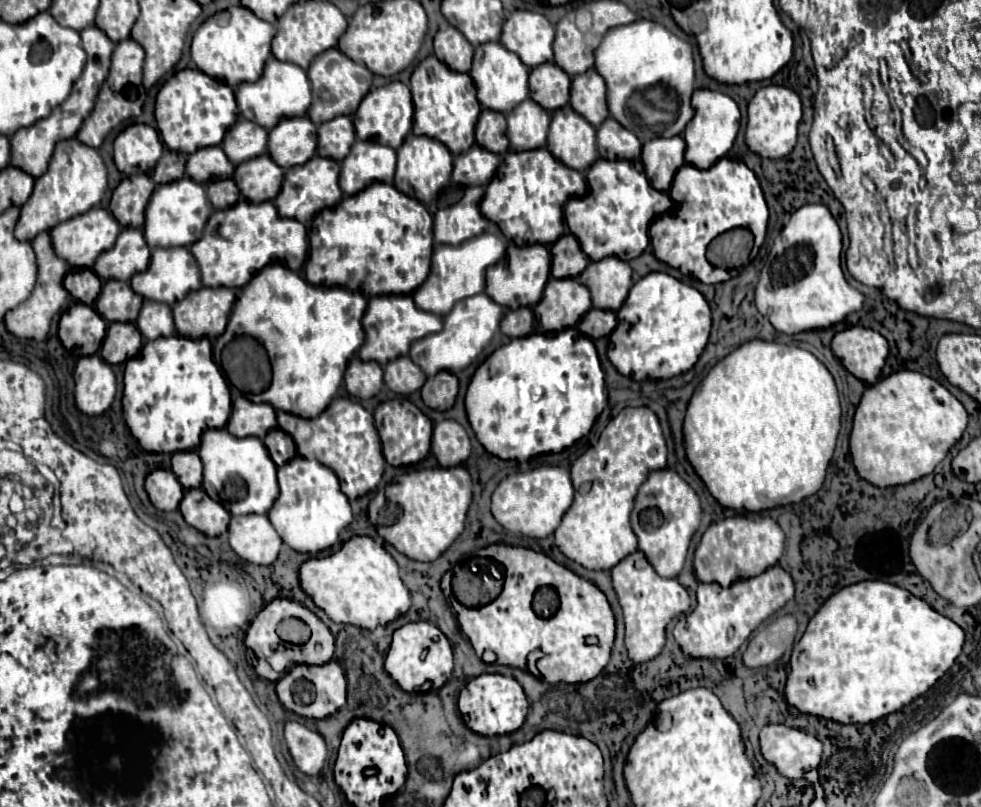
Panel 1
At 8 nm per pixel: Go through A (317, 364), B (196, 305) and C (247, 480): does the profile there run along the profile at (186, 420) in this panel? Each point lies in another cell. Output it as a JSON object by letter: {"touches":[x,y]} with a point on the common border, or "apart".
{"A":{"touches":[212,350]},"B":{"touches":[194,338]},"C":{"touches":[204,432]}}

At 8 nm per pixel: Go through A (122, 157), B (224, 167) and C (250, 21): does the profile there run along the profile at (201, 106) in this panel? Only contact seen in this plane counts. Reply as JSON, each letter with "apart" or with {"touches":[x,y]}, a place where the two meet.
{"A":{"touches":[160,138]},"B":{"touches":[203,146]},"C":{"touches":[213,77]}}

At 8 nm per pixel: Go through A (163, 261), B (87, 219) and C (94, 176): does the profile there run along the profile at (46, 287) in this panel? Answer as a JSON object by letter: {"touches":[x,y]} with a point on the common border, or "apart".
{"A":"apart","B":{"touches":[55,253]},"C":{"touches":[39,233]}}

